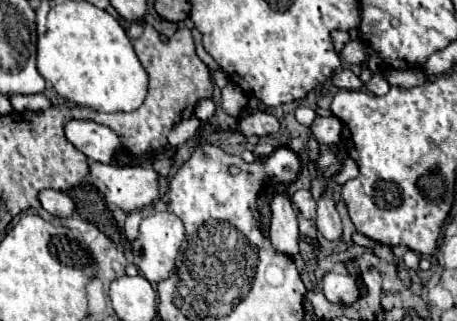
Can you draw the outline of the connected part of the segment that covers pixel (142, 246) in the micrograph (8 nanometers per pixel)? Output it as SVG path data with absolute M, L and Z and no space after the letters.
M153 213L143 219L139 229L139 239L133 241L133 255L135 255L137 269L145 275L145 279L149 279L151 285L157 285L159 281L167 279L173 273L181 241L183 241L183 223L177 215Z

